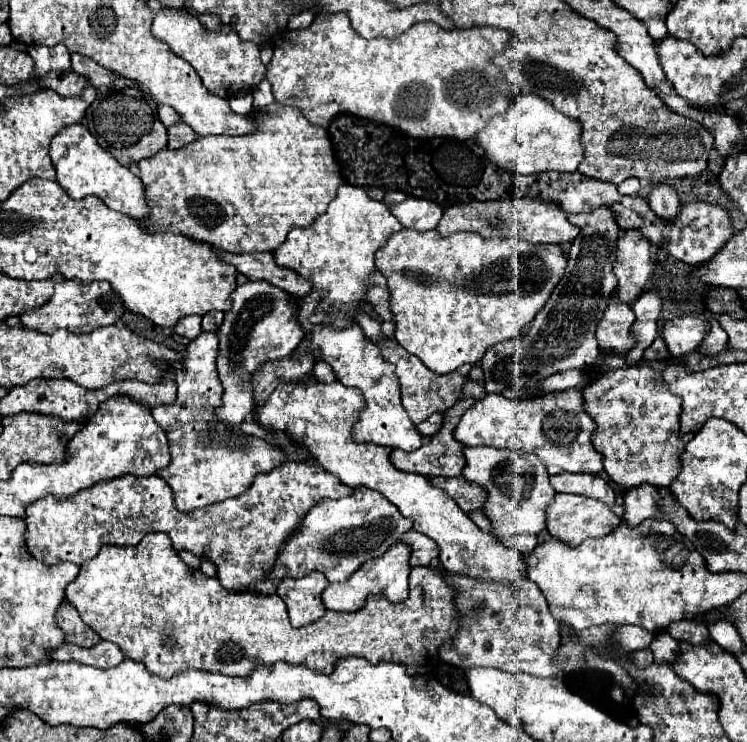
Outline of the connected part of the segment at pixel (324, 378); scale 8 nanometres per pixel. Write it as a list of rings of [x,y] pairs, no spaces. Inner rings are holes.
[[[320,361],[314,365],[314,371],[312,371],[314,379],[320,381],[320,383],[332,383],[334,381],[334,371],[326,361]]]

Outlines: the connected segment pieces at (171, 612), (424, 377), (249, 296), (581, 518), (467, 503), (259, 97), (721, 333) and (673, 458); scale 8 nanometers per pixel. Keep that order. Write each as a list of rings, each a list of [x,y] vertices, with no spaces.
[[[148,533],[138,545],[104,545],[92,561],[86,561],[80,567],[78,577],[66,587],[66,601],[76,607],[82,621],[104,641],[116,643],[124,657],[144,663],[150,673],[162,679],[188,669],[246,677],[256,665],[274,665],[276,661],[306,665],[316,673],[328,675],[338,659],[352,655],[364,657],[370,663],[402,663],[412,671],[412,675],[424,675],[430,671],[430,661],[438,659],[438,647],[442,641],[456,635],[458,621],[452,603],[454,589],[432,565],[413,567],[409,584],[408,599],[402,603],[392,603],[386,597],[372,595],[366,599],[366,605],[354,613],[326,611],[322,619],[310,625],[292,627],[286,605],[278,595],[232,593],[224,589],[216,577],[206,577],[200,569],[190,569],[172,549],[166,533]]]
[[[390,341],[390,343],[378,343],[378,345],[382,347],[384,359],[396,365],[396,375],[402,385],[402,405],[414,423],[428,419],[436,411],[444,413],[446,409],[450,409],[458,401],[458,395],[460,395],[458,389],[462,389],[462,383],[466,381],[466,377],[462,377],[458,373],[450,373],[450,375],[440,377],[440,375],[432,373],[430,369],[426,369],[426,365],[418,357],[414,357],[414,355],[406,353],[402,347],[398,347],[398,343]]]
[[[248,281],[244,285],[238,285],[230,299],[232,309],[224,313],[224,323],[218,329],[220,349],[216,367],[224,385],[224,397],[222,405],[216,409],[216,417],[230,427],[240,427],[248,417],[246,413],[252,413],[254,409],[254,373],[266,361],[288,357],[290,351],[294,351],[302,341],[304,333],[294,317],[296,311],[290,305],[288,293],[274,285],[268,285],[266,281]]]
[[[558,493],[554,497],[554,503],[548,505],[548,509],[546,509],[548,533],[568,545],[580,545],[584,539],[598,539],[606,533],[612,533],[620,523],[622,523],[622,519],[616,517],[604,503],[600,503],[596,499],[582,497],[582,495]]]
[[[462,475],[458,477],[428,477],[428,481],[436,487],[444,487],[444,491],[458,503],[464,513],[482,511],[482,501],[486,501],[486,493],[478,489],[478,485],[466,481]]]
[[[264,79],[256,89],[254,89],[254,107],[266,107],[274,101],[274,95],[272,95],[272,87],[270,83]]]
[[[710,321],[710,331],[708,331],[704,343],[700,345],[698,353],[702,353],[702,355],[716,355],[716,353],[726,349],[726,339],[728,339],[726,331],[718,325],[718,321]]]
[[[646,363],[616,369],[600,377],[598,381],[590,383],[582,389],[584,395],[584,409],[586,413],[596,421],[596,431],[592,435],[594,449],[604,457],[604,471],[608,477],[618,483],[620,487],[632,489],[642,483],[652,485],[670,485],[674,481],[678,469],[680,469],[680,455],[686,447],[686,439],[692,439],[692,435],[680,435],[680,397],[672,395],[668,385],[662,379],[662,373]]]

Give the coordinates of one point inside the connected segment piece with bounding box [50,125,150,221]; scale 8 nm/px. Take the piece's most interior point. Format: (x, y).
(83, 168)

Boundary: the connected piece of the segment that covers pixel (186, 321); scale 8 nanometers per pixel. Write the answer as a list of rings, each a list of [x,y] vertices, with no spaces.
[[[188,315],[188,317],[184,317],[184,319],[180,319],[180,321],[176,323],[174,331],[176,331],[178,335],[182,335],[182,337],[186,337],[186,339],[192,341],[192,339],[196,339],[196,337],[202,333],[200,321],[202,321],[200,315]]]

